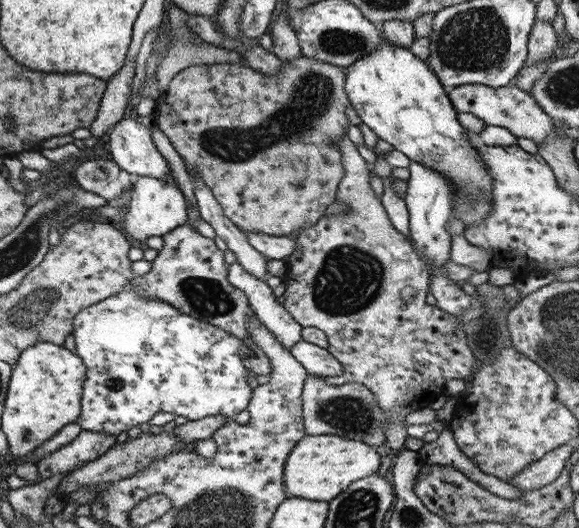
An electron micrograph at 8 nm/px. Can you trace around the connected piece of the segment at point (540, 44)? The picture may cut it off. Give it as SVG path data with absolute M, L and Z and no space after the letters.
M541 19L533 21L531 30L527 39L527 58L524 60L524 66L534 65L537 61L544 61L556 47L558 38L553 31L553 27Z

